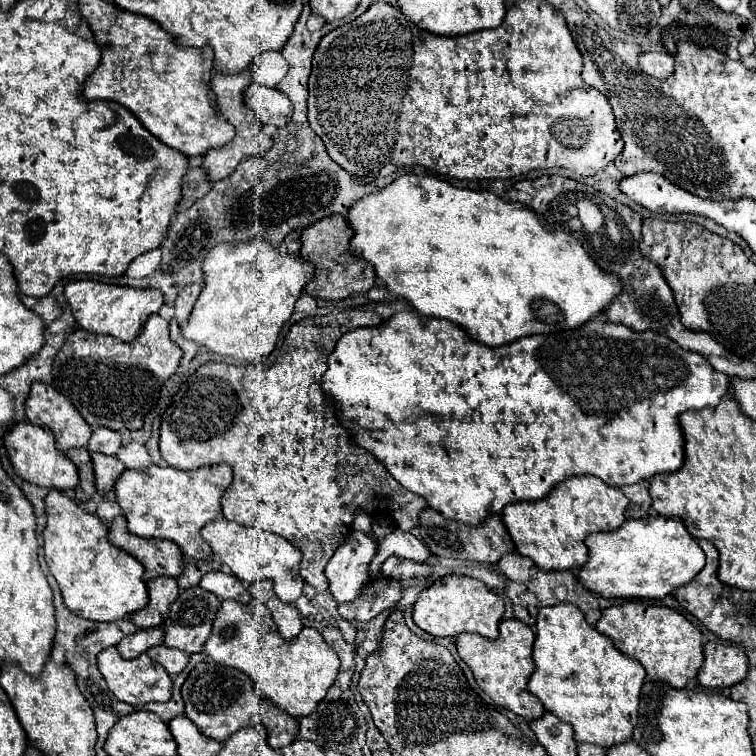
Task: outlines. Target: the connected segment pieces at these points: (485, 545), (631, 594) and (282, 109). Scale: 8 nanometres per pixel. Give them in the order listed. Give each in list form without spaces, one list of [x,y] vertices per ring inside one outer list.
[[[425,508],[419,514],[419,530],[421,530],[421,540],[427,544],[427,548],[435,556],[487,562],[493,566],[501,560],[503,554],[515,552],[515,544],[511,542],[511,536],[507,534],[507,528],[505,528],[501,516],[491,516],[481,526],[467,526],[467,524],[461,524],[461,522],[455,522],[455,520],[441,516],[433,508]]]
[[[647,516],[625,520],[619,530],[587,536],[585,544],[589,548],[589,562],[581,568],[579,580],[603,598],[661,600],[691,582],[705,566],[705,554],[681,518]]]
[[[255,82],[247,90],[245,102],[251,106],[251,110],[257,114],[263,126],[271,124],[275,128],[283,128],[291,120],[291,114],[293,114],[291,100],[283,92],[279,92],[277,88],[263,86],[259,82]]]

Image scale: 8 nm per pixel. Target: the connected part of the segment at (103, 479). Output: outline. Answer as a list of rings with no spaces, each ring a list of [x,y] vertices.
[[[91,452],[93,458],[93,468],[95,468],[95,482],[99,492],[109,492],[113,490],[113,482],[123,474],[125,466],[115,458],[115,456],[105,456],[105,454],[95,454]]]

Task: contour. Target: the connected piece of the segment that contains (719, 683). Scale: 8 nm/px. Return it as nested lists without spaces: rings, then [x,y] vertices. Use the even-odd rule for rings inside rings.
[[[707,642],[703,648],[705,662],[697,674],[697,682],[707,690],[731,688],[747,676],[749,664],[741,646]]]

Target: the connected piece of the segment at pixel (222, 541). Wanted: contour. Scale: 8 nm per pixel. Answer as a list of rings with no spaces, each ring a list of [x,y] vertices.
[[[215,518],[213,522],[205,524],[201,528],[201,536],[205,542],[211,544],[211,548],[221,556],[221,560],[231,568],[231,572],[247,584],[255,584],[259,580],[273,580],[275,582],[275,594],[279,600],[293,604],[303,594],[303,576],[299,574],[301,564],[301,550],[291,546],[283,536],[261,530],[261,528],[247,528],[235,522],[229,522],[225,518]]]

